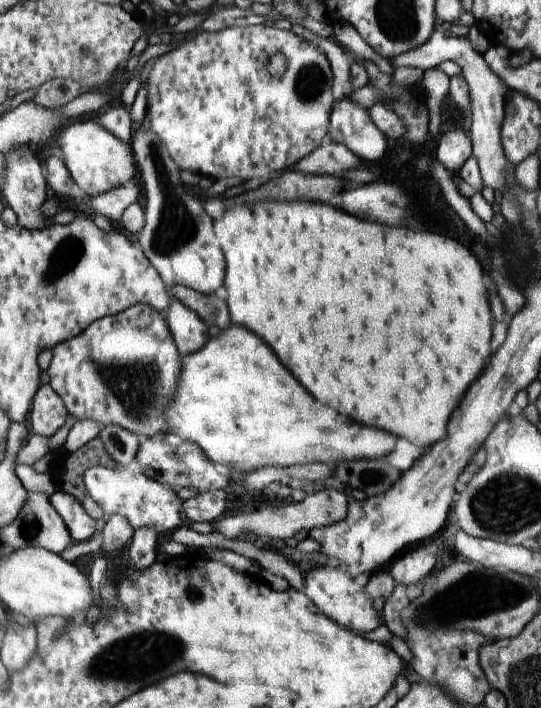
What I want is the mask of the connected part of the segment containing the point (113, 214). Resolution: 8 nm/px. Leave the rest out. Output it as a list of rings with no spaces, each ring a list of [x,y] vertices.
[[[139,179],[133,180],[124,186],[96,194],[94,198],[94,211],[110,220],[121,220],[124,210],[144,199],[144,189]]]

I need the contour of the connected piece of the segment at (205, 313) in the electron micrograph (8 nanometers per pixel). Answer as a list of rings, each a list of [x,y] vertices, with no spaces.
[[[174,285],[168,289],[172,298],[182,302],[186,308],[194,310],[208,327],[217,326],[220,330],[230,328],[228,306],[216,294],[202,294],[186,286]]]

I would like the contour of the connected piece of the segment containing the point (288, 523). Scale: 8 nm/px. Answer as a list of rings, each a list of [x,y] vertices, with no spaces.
[[[322,490],[317,494],[307,494],[301,502],[294,504],[290,502],[287,506],[274,506],[264,508],[254,514],[237,514],[228,516],[220,521],[214,522],[214,532],[222,534],[227,539],[244,540],[244,538],[265,541],[270,539],[285,540],[294,537],[294,534],[302,530],[312,530],[318,526],[328,526],[334,522],[342,522],[348,514],[349,497],[338,490]]]

